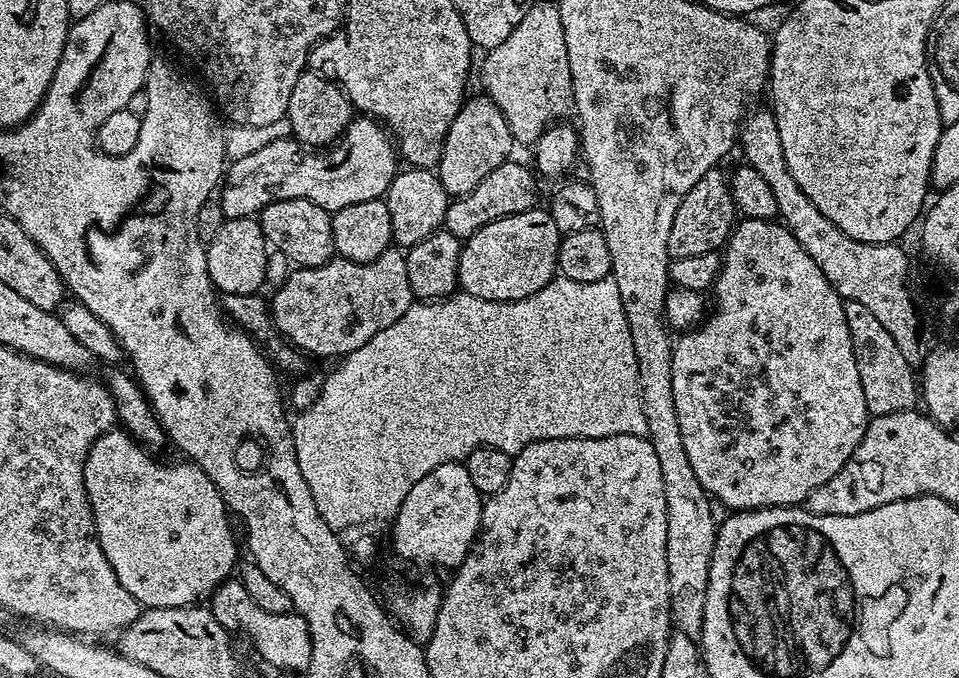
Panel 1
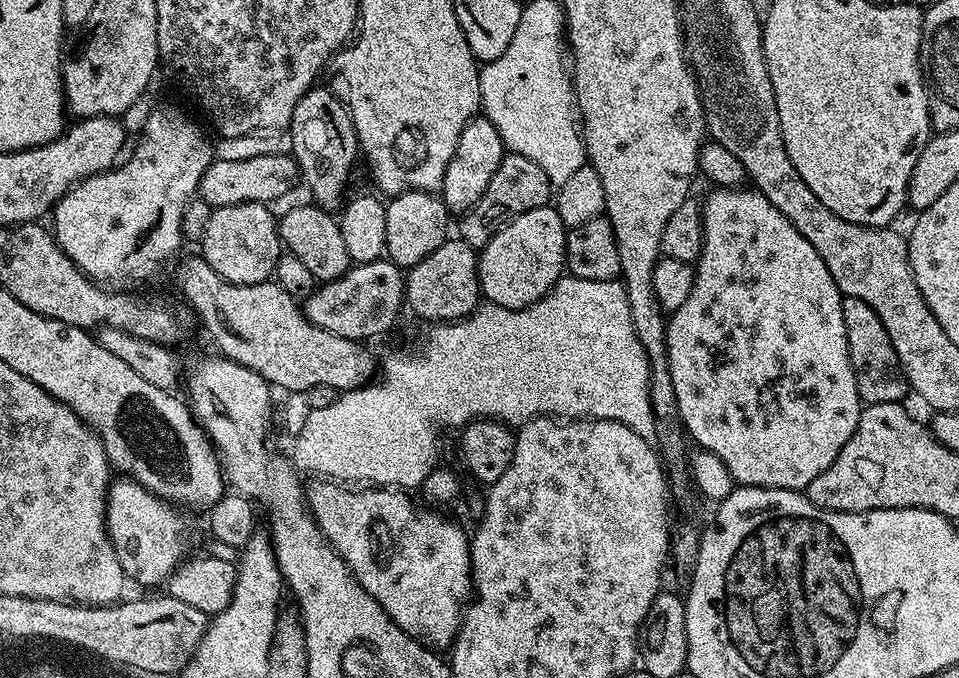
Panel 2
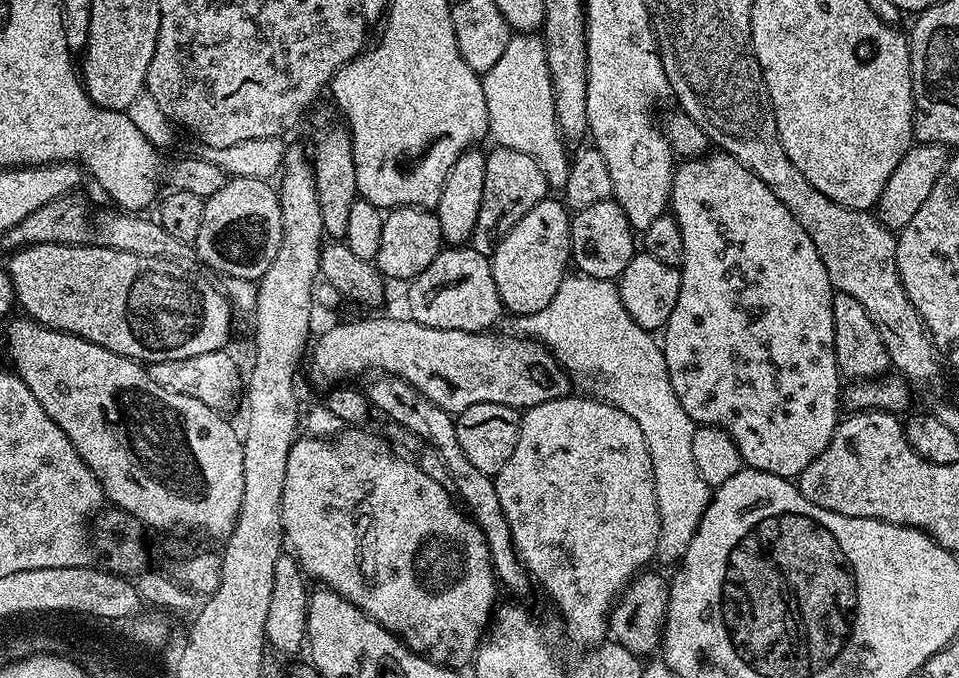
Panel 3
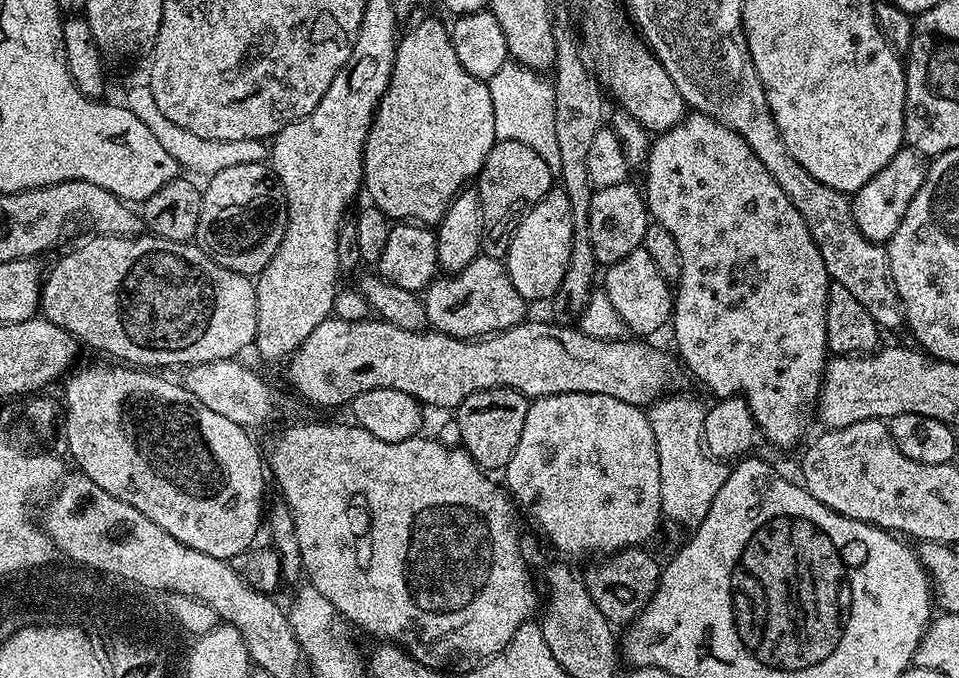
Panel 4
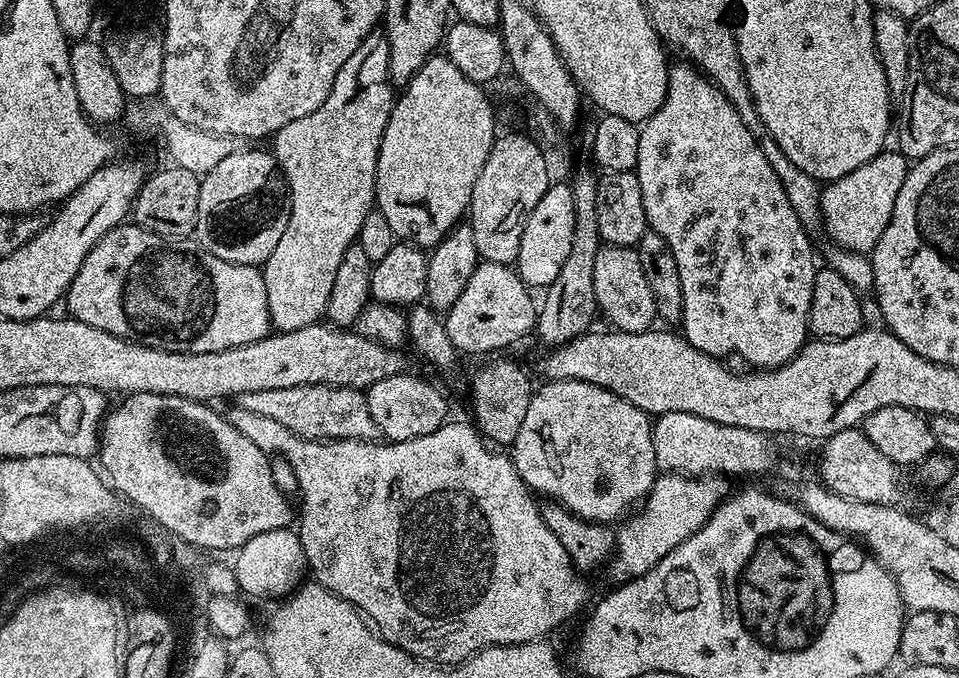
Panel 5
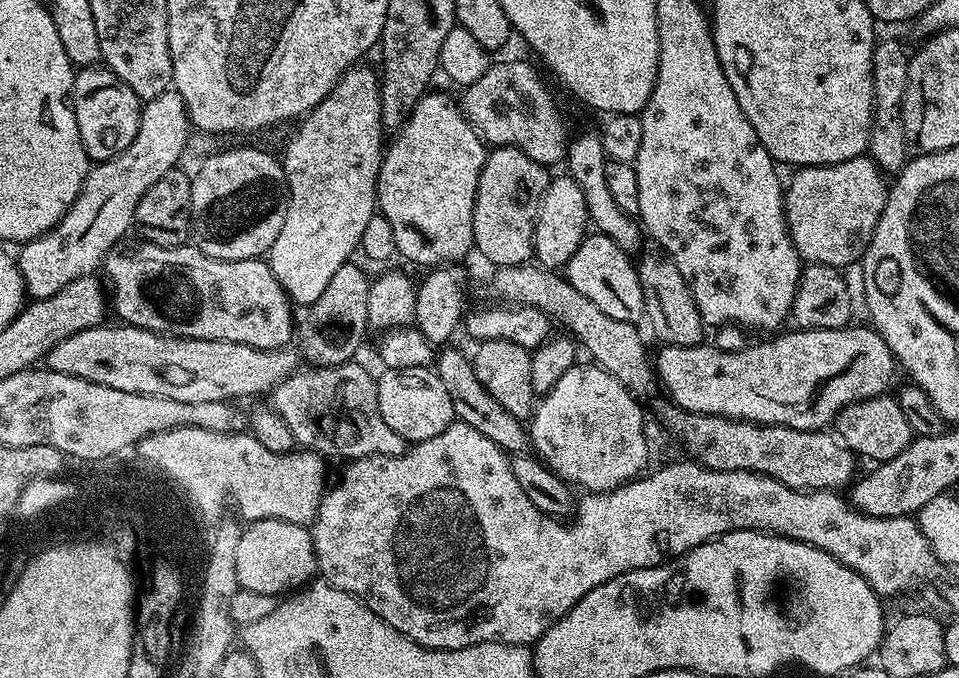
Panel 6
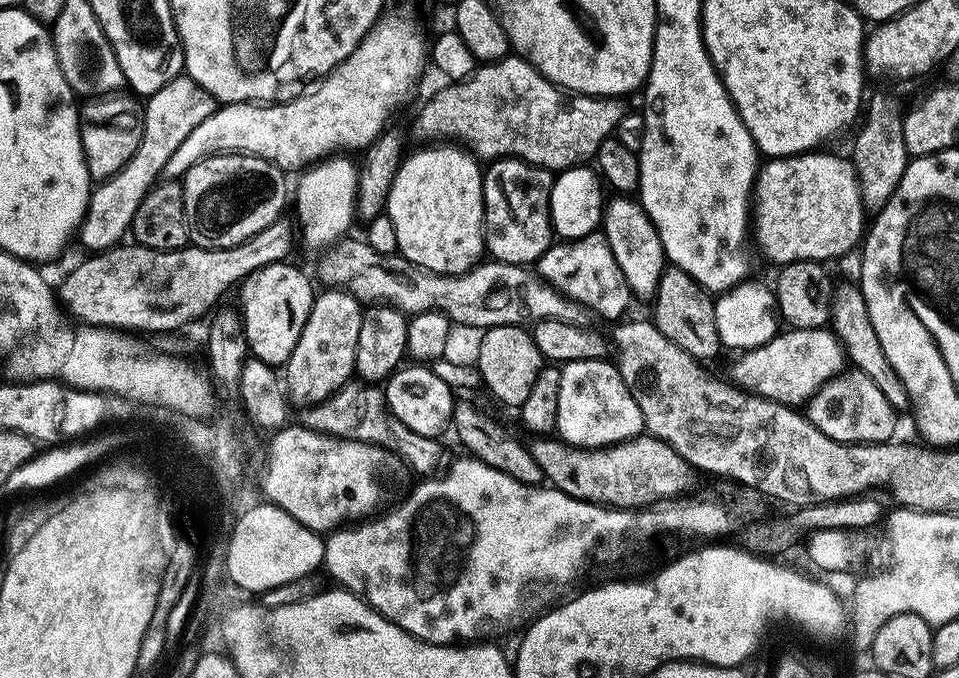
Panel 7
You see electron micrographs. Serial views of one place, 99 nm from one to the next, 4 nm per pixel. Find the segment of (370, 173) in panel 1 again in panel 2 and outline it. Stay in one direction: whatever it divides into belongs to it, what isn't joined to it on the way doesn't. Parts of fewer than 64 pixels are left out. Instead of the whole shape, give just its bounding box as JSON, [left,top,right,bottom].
[198,154,298,208]

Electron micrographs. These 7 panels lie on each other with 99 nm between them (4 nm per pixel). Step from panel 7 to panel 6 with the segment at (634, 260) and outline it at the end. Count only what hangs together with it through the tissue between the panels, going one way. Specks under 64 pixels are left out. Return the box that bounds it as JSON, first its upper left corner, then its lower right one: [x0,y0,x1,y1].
[566,131,642,254]

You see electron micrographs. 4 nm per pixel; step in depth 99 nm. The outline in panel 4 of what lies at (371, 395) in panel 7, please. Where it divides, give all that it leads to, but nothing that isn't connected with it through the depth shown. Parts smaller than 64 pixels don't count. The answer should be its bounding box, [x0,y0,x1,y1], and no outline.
[182,359,276,430]

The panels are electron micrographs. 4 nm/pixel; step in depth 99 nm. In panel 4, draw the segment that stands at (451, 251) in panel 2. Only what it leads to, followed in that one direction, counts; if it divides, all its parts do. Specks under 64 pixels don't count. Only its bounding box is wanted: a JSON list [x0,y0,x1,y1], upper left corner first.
[422,254,526,340]

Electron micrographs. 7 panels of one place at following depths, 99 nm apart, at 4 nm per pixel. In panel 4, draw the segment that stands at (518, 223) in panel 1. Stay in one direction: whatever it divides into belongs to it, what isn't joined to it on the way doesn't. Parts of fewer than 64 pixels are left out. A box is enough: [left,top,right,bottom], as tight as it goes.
[506,186,572,302]

